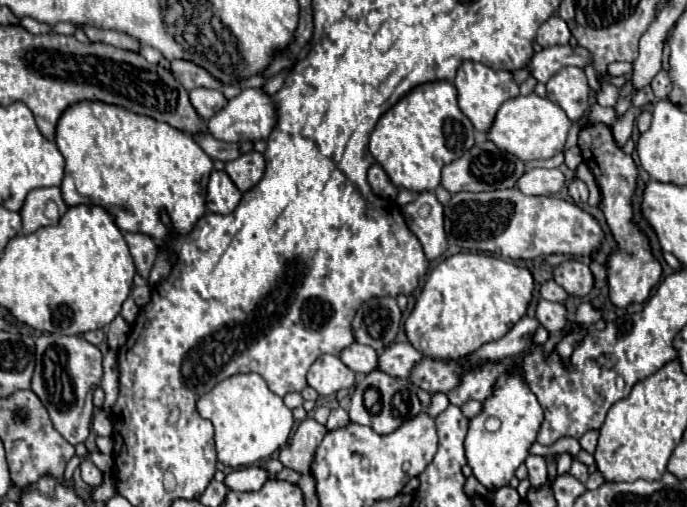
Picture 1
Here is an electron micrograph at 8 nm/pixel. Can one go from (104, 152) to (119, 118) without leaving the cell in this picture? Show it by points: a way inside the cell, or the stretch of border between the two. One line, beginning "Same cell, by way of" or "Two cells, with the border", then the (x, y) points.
Same cell, by way of (109, 133)

